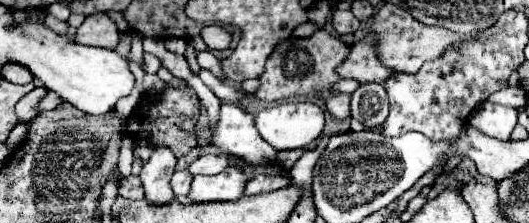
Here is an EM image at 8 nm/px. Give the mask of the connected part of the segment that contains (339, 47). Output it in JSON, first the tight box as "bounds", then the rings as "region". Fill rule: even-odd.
{"bounds":[255,30,349,120],"region":[[[317,30],[311,38],[289,38],[285,42],[281,42],[273,54],[267,60],[265,72],[261,74],[261,88],[257,90],[255,98],[263,100],[263,102],[277,102],[277,100],[287,100],[293,96],[307,96],[307,98],[315,98],[315,96],[323,96],[329,112],[343,120],[349,116],[349,94],[331,94],[325,92],[331,84],[339,82],[341,76],[335,72],[335,68],[345,60],[345,56],[349,54],[349,46],[343,44],[337,36],[325,32],[325,30]]]}

